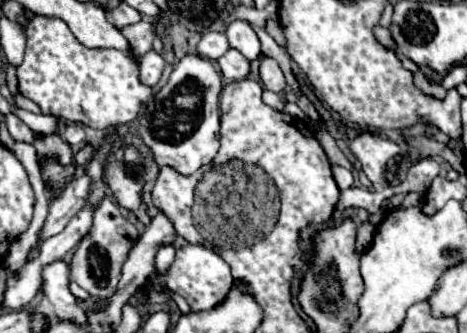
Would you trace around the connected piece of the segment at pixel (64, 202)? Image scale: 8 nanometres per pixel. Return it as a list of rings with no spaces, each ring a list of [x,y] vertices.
[[[79,174],[77,178],[73,178],[73,182],[69,182],[65,186],[65,190],[57,198],[53,198],[47,220],[37,234],[37,244],[29,250],[27,262],[37,258],[41,242],[45,242],[45,238],[57,236],[67,226],[67,222],[73,218],[73,214],[85,204],[87,192],[89,192],[89,178],[85,174]]]

